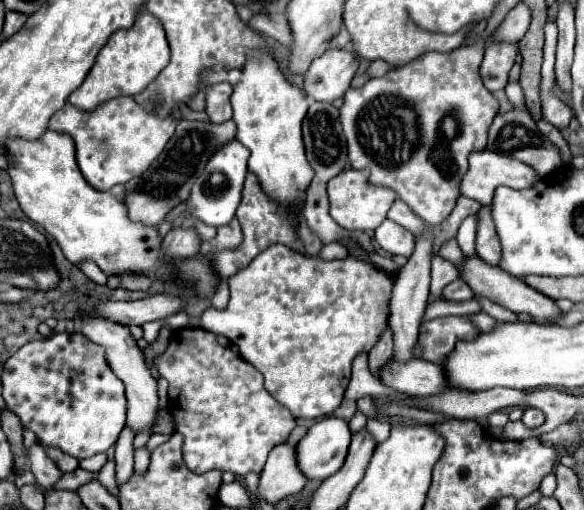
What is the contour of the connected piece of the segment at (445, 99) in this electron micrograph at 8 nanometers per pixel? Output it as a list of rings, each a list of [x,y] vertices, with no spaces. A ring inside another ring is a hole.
[[[485,41],[481,43],[475,43],[475,45],[461,45],[459,49],[455,51],[449,51],[449,53],[427,53],[427,55],[421,55],[419,59],[413,59],[411,63],[407,63],[405,67],[399,67],[399,69],[393,69],[389,71],[387,75],[383,77],[375,77],[375,79],[369,79],[363,87],[355,89],[355,87],[349,87],[347,93],[345,93],[345,103],[341,107],[341,125],[343,125],[343,133],[347,137],[347,147],[349,147],[349,163],[353,169],[367,169],[369,171],[369,185],[381,185],[381,187],[391,187],[397,191],[399,199],[403,199],[421,219],[425,219],[431,227],[435,223],[441,223],[455,207],[455,199],[459,197],[459,179],[463,177],[463,173],[467,171],[467,155],[471,151],[479,151],[487,145],[487,129],[493,121],[493,117],[497,115],[499,111],[499,101],[483,87],[481,83],[481,75],[479,75],[479,65],[483,61],[483,49],[485,49]]]

